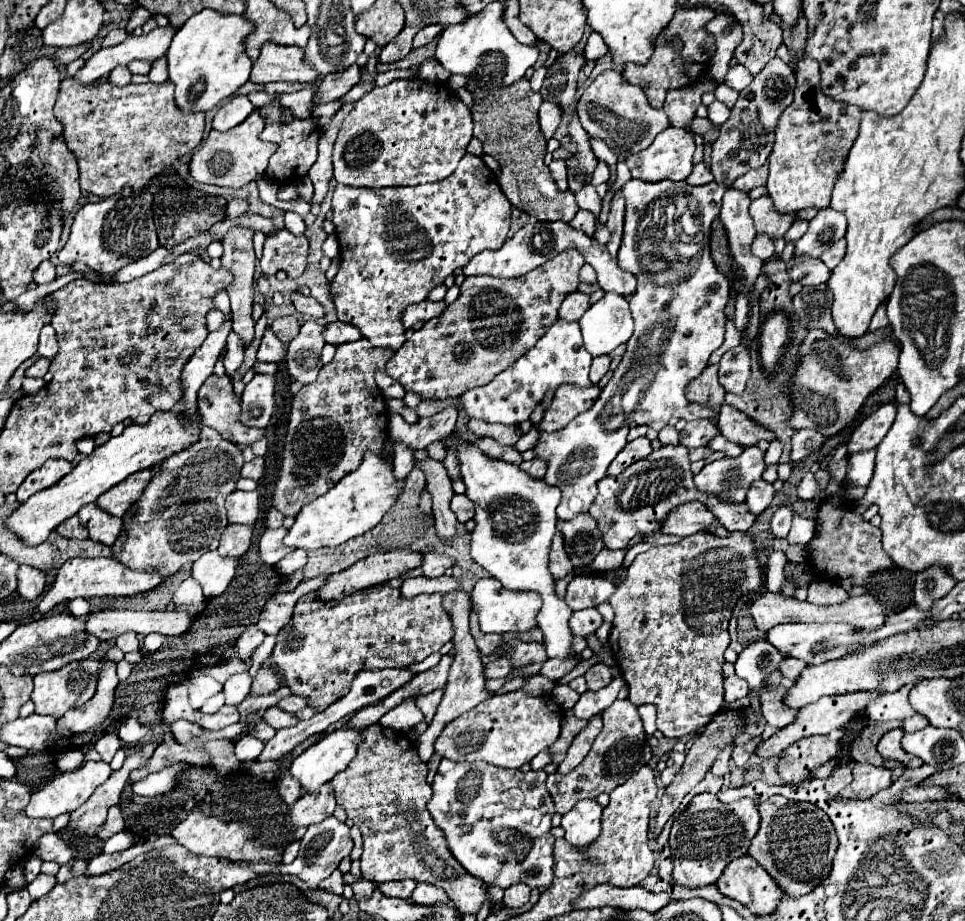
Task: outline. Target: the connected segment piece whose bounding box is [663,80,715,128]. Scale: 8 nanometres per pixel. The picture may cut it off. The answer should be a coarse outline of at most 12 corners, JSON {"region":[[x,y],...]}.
{"region":[[713,80],[669,90],[663,110],[671,126],[689,128]]}

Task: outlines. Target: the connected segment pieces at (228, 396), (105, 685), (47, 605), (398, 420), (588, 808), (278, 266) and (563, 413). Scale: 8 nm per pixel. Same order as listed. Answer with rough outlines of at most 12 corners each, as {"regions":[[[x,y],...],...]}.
{"regions":[[[211,374],[199,390],[201,424],[251,446],[263,430],[239,422],[231,378]],[[103,660],[95,696],[57,720],[61,736],[101,724],[113,708],[115,664]],[[71,558],[37,612],[73,598],[133,596],[159,586],[113,558]],[[457,404],[407,424],[389,418],[389,434],[409,450],[425,450],[455,428]],[[579,800],[563,814],[565,840],[591,844],[601,830],[603,806]],[[289,230],[267,236],[263,274],[285,270],[289,278],[307,266],[307,238]],[[561,386],[539,424],[563,430],[593,406],[601,388]]]}

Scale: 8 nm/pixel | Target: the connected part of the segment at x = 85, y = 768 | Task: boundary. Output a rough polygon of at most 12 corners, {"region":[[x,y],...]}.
{"region":[[103,760],[83,762],[31,794],[31,818],[77,810],[111,776]]}

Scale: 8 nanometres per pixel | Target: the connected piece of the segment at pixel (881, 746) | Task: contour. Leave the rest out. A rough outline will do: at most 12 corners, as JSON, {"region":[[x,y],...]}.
{"region":[[903,730],[887,732],[877,750],[883,758],[899,760],[907,768],[923,762],[901,748]]}

